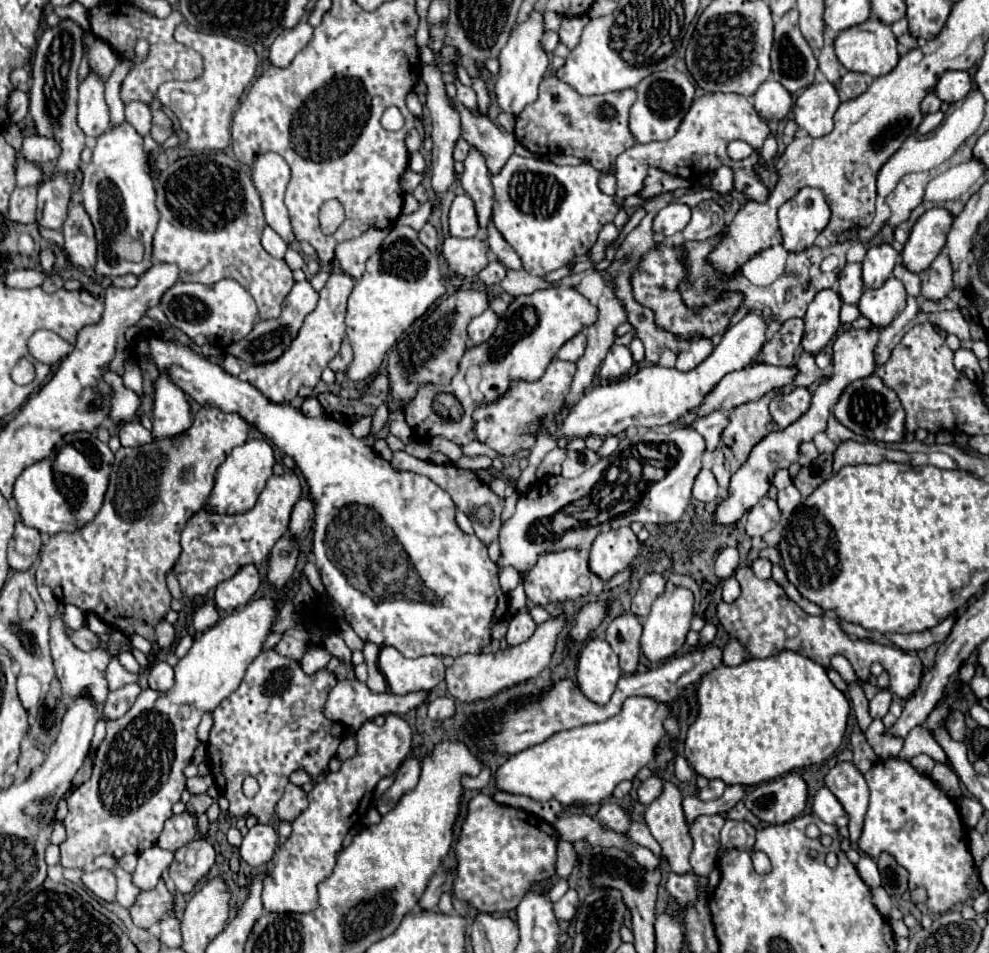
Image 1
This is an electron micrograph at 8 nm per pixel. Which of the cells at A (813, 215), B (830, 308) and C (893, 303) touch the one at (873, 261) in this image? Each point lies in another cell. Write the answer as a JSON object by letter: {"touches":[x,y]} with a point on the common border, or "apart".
{"A":"apart","B":"apart","C":{"touches":[877,287]}}

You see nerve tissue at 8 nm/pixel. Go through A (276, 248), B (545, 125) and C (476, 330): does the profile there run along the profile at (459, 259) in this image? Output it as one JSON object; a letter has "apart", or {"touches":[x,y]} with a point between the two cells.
{"A":"apart","B":"apart","C":"apart"}

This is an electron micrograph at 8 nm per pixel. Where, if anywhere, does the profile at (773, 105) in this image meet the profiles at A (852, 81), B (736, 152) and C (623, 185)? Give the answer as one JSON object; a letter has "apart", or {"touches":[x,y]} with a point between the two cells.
{"A":"apart","B":"apart","C":{"touches":[756,111]}}

